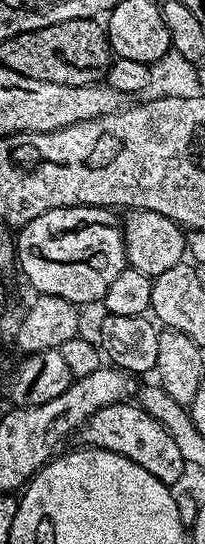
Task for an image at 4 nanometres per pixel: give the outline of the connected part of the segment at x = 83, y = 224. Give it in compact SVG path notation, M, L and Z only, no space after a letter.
M59 207L42 213L42 217L34 217L26 226L19 228L16 240L16 263L18 271L28 278L33 292L41 295L62 297L66 301L77 305L103 300L106 289L122 273L126 266L124 254L124 233L119 226L110 224L118 219L117 212L107 207Z

